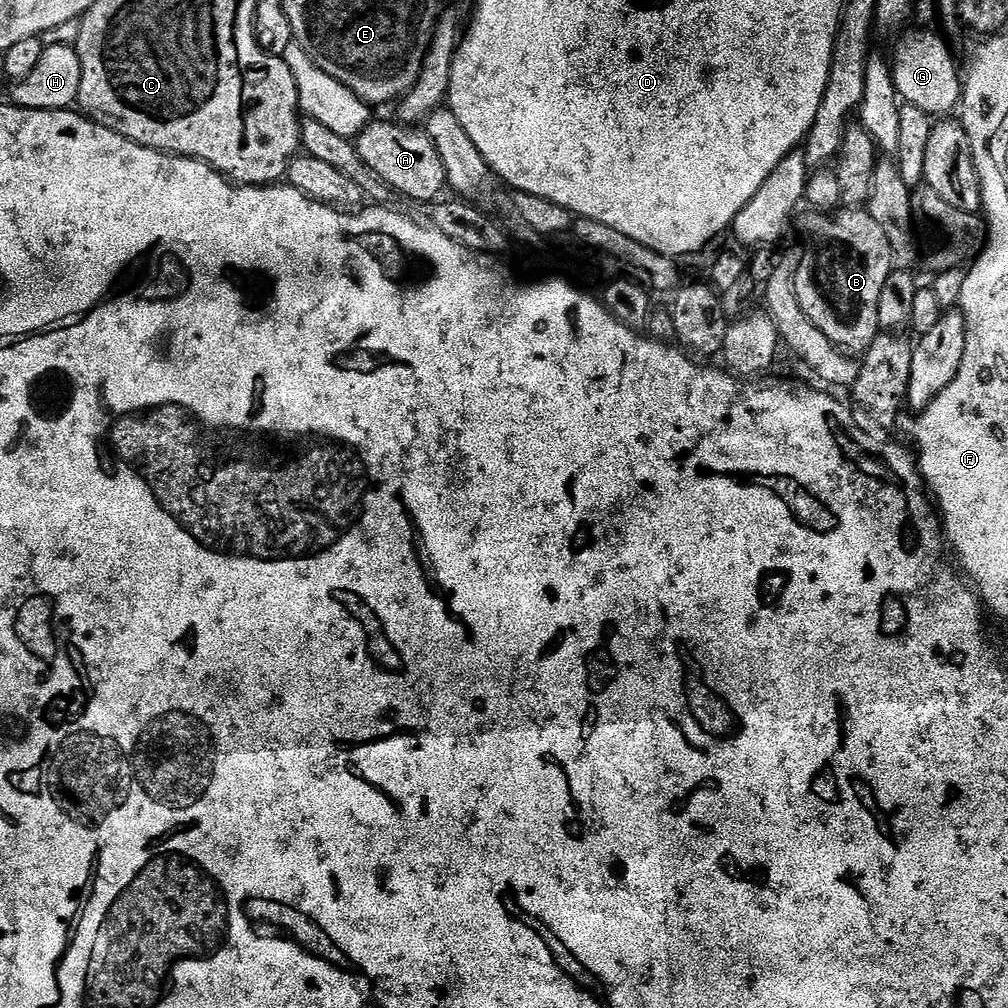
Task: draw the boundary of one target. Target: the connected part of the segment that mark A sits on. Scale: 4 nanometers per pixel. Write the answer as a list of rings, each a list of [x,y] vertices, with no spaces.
[[[376,120],[367,124],[355,138],[354,143],[362,162],[393,193],[401,192],[412,200],[435,201],[439,197],[436,195],[445,191],[446,181],[442,158],[438,158],[434,142],[430,142],[427,131],[389,120]]]

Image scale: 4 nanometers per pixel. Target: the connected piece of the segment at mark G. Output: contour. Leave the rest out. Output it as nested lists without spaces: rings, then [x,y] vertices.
[[[910,32],[895,41],[896,53],[890,56],[893,82],[899,99],[910,106],[918,106],[918,110],[926,110],[926,114],[933,118],[947,117],[957,111],[962,100],[961,69],[960,72],[956,69],[956,60],[944,45],[942,37],[932,32]]]

